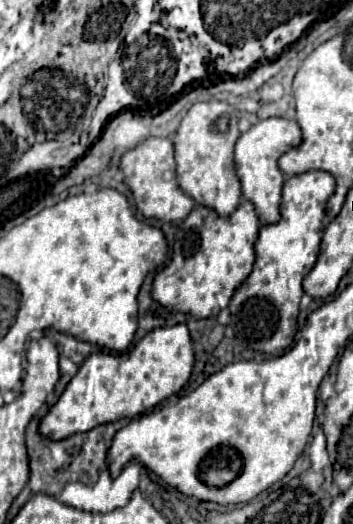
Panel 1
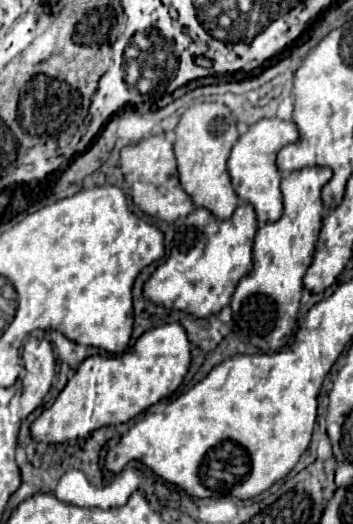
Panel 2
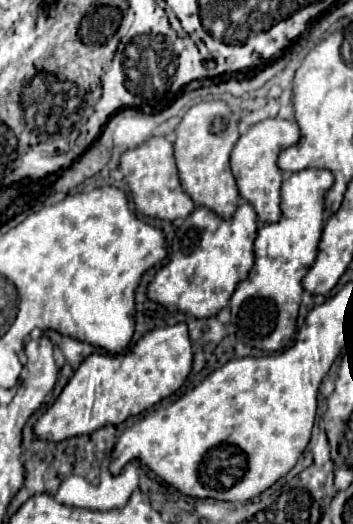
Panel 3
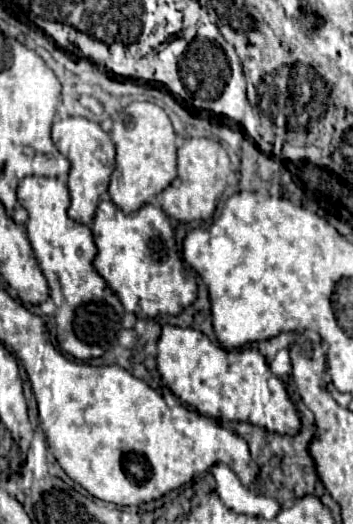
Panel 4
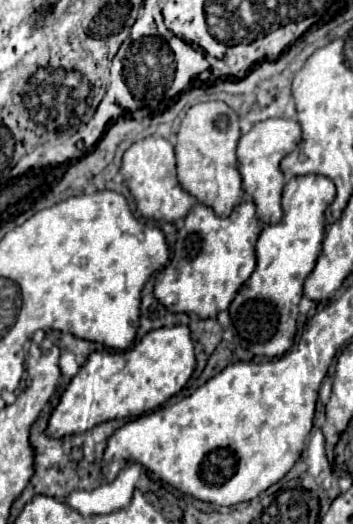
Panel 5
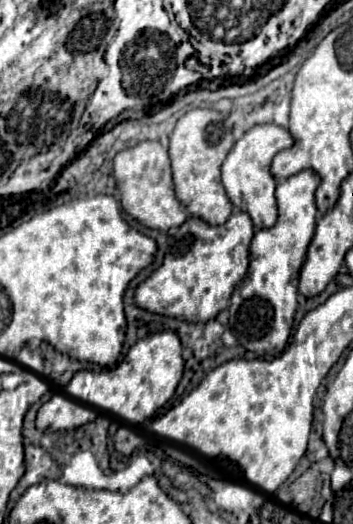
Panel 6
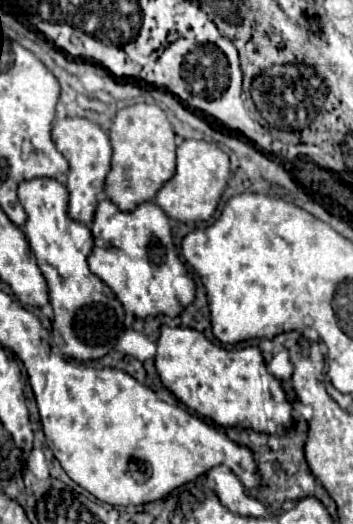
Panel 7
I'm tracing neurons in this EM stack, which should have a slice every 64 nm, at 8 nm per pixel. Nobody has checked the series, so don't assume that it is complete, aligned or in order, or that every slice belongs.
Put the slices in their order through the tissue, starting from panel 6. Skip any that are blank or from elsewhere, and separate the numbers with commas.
6, 2, 3, 1, 5, 4, 7

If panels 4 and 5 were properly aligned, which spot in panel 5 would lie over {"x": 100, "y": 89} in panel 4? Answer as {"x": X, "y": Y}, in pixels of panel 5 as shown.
{"x": 252, "y": 89}

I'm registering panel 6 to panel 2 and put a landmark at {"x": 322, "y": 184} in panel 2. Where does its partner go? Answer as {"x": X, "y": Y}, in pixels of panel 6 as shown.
{"x": 317, "y": 191}

